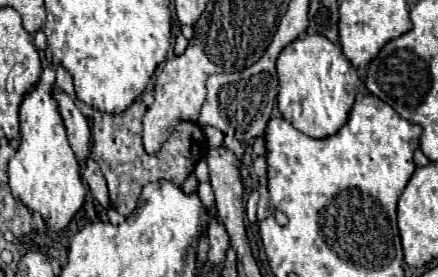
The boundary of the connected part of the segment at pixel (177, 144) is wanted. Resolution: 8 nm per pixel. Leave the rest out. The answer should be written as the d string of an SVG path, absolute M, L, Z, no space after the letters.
M50 63L50 67L56 71L58 87L74 99L74 103L80 107L84 117L92 117L92 121L94 121L94 127L92 127L92 159L100 165L100 169L102 169L102 173L108 181L108 191L110 191L112 205L120 215L128 217L136 211L136 205L138 205L138 199L140 199L140 189L144 185L148 185L152 181L166 179L166 181L174 183L176 187L180 187L184 183L184 179L194 171L196 163L202 157L206 157L206 151L208 151L206 135L204 135L202 127L198 123L192 123L192 121L180 121L176 125L174 133L164 143L164 147L156 155L148 155L144 151L144 147L140 147L142 115L146 111L140 101L134 101L122 113L102 113L94 107L88 107L80 99L76 99L72 75L62 65Z

